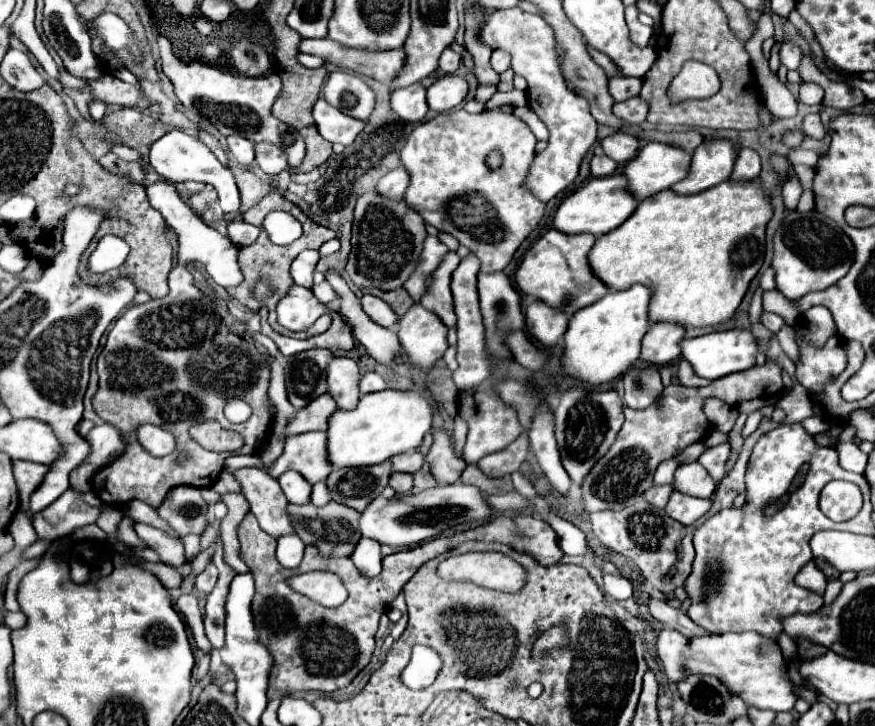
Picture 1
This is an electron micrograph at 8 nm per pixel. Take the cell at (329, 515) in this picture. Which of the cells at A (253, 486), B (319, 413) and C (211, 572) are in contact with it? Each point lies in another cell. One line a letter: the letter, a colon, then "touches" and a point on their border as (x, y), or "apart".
A: touches (289, 518)
B: apart
C: apart

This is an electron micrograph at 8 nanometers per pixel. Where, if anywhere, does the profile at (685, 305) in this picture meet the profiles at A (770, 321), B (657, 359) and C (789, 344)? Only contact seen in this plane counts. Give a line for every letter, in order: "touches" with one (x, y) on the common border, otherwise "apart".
A: apart
B: touches (671, 322)
C: apart

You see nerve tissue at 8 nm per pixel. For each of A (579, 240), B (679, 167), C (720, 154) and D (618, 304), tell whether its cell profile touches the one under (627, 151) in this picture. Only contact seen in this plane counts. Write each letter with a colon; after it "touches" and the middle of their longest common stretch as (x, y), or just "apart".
A: apart
B: touches (635, 156)
C: apart
D: apart

